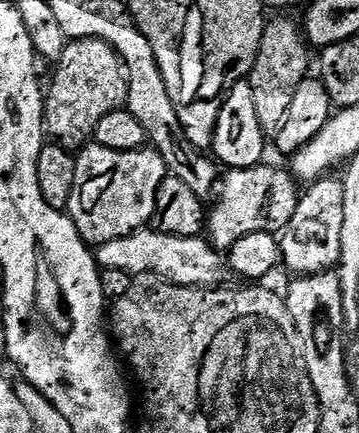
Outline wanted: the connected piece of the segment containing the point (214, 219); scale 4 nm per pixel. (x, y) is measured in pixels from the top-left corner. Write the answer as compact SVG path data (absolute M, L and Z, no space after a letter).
M236 167L221 176L216 187L218 200L208 211L204 228L208 242L220 253L229 249L248 233L268 233L277 236L286 230L288 221L296 213L300 198L300 183L289 170L278 167Z

